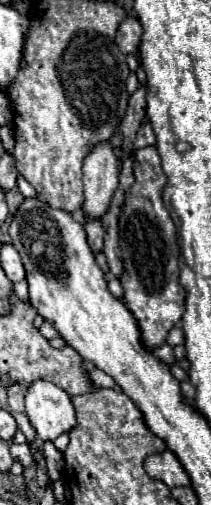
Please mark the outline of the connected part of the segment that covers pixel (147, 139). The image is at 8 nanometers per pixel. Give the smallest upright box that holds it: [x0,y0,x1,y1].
[134,123,156,149]

